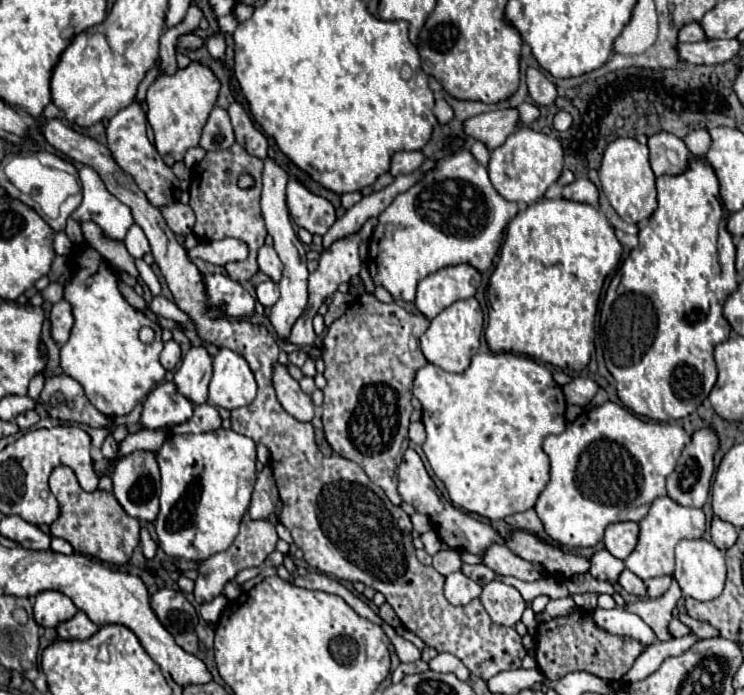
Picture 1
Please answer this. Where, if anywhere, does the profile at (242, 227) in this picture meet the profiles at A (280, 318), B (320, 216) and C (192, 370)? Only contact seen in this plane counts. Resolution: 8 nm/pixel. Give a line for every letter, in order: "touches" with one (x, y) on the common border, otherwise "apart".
A: touches (260, 199)
B: apart
C: apart

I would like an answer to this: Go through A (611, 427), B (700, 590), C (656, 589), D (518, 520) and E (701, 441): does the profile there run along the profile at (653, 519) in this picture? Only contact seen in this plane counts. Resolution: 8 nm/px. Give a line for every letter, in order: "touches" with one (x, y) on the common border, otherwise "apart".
A: touches (651, 505)
B: touches (675, 547)
C: touches (658, 576)
D: apart
E: touches (682, 504)

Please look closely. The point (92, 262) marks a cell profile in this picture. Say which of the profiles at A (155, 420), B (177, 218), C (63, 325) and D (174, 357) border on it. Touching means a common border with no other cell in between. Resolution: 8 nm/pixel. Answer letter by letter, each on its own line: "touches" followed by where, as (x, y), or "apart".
A: touches (152, 388)
B: apart
C: touches (73, 321)
D: touches (159, 359)

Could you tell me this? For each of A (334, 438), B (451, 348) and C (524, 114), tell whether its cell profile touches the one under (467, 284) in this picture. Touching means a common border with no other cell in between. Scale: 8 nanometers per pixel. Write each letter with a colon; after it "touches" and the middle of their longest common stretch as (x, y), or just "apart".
A: touches (425, 316)
B: touches (451, 304)
C: apart

